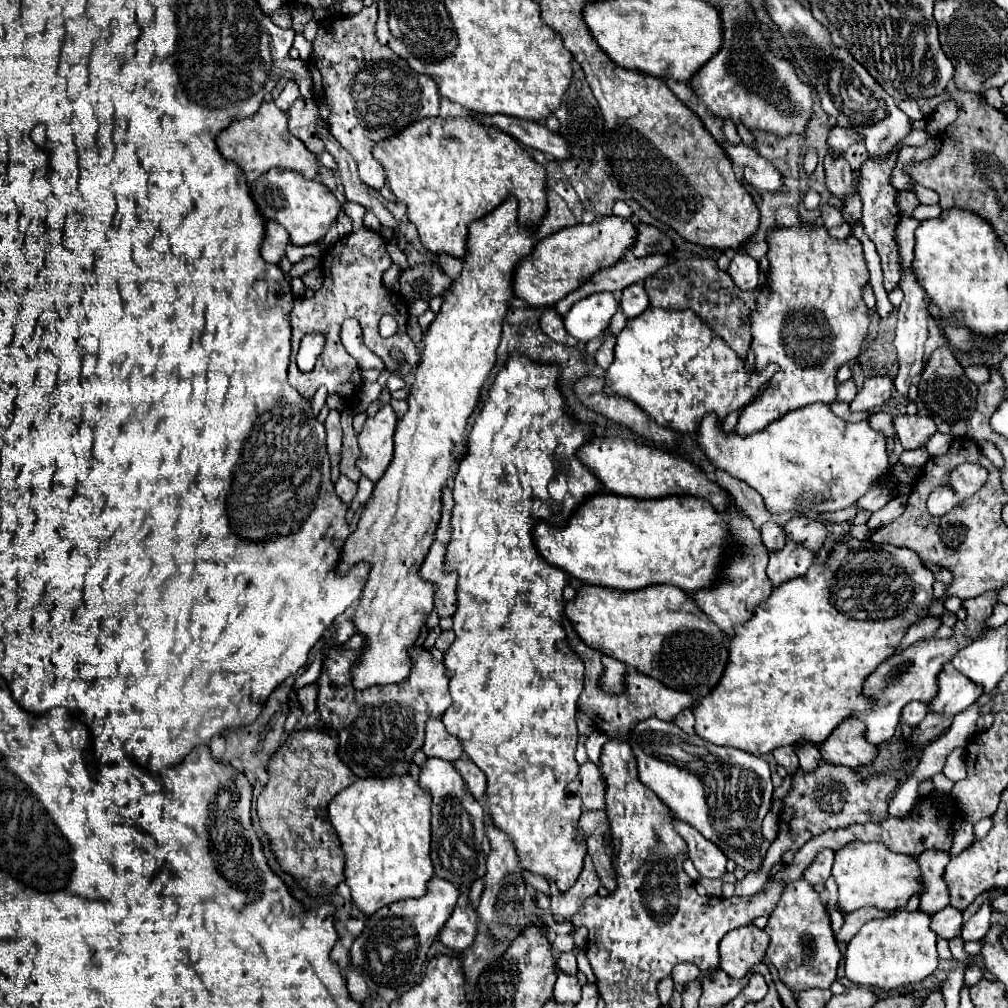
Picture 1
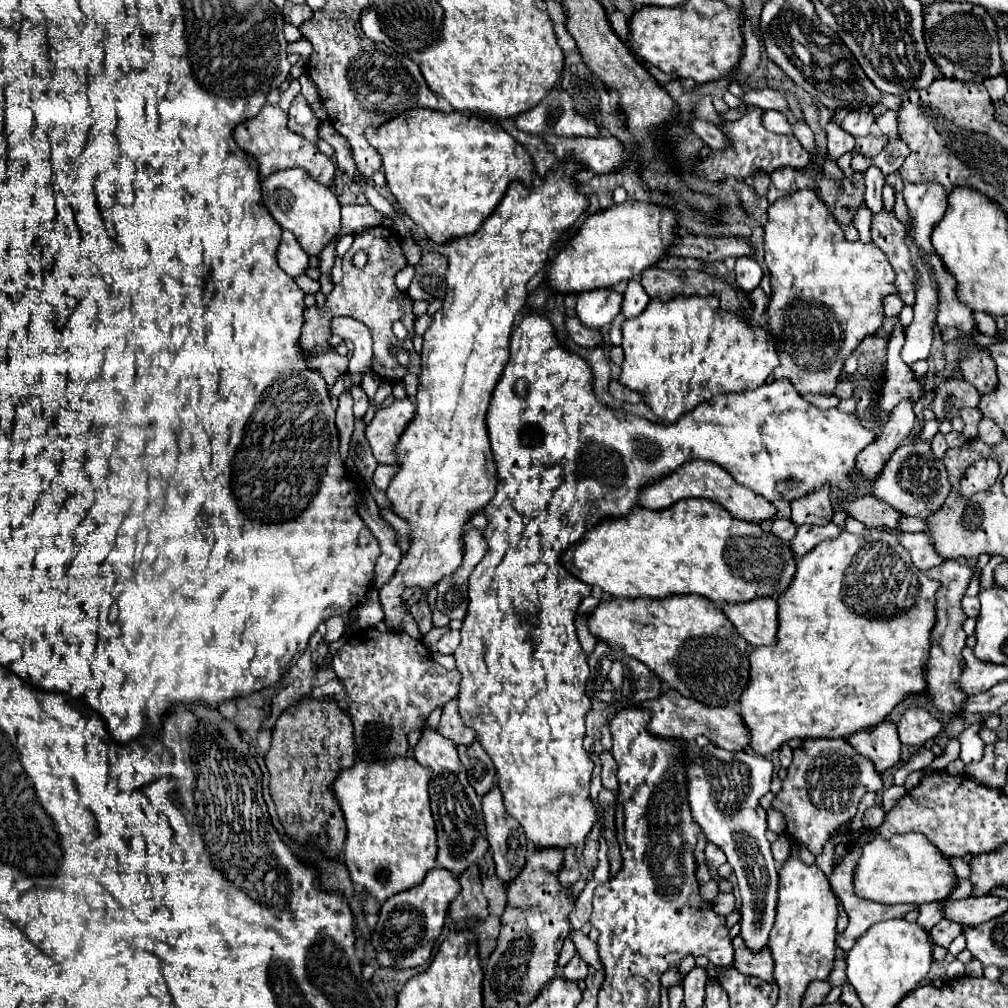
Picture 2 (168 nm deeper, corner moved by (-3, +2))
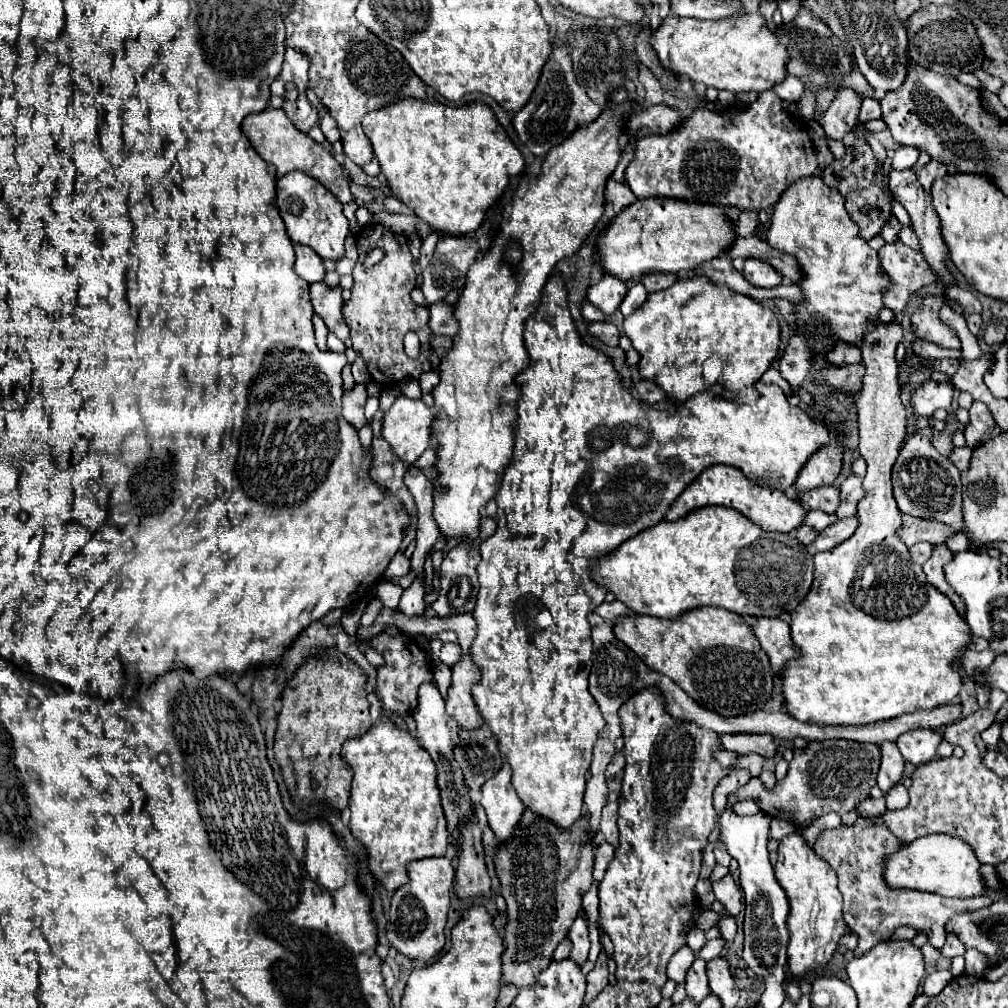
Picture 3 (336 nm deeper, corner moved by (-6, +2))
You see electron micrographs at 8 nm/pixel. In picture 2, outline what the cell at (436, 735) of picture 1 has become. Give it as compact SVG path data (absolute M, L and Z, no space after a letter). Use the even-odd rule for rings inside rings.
M457 698L447 702L443 706L443 714L441 714L441 722L437 732L449 740L453 740L457 746L459 744L471 744L475 740L475 730L467 728L459 716L459 708L457 708Z

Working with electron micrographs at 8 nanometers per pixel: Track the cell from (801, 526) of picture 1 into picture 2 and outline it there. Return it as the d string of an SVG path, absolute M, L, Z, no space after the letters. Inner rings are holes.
M819 488L819 492L811 492L811 496L803 496L791 502L791 520L801 524L825 526L831 522L833 506L829 498L829 488Z

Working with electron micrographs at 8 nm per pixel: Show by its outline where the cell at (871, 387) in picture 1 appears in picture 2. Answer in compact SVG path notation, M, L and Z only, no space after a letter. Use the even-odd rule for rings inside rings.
M897 324L897 328L893 330L893 334L889 338L887 364L885 364L885 372L883 372L881 396L877 402L877 408L887 414L891 412L891 408L895 408L899 404L899 400L917 402L925 392L925 386L915 380L915 374L899 356L901 348L903 348L903 340L905 340L905 336L901 332L901 324Z

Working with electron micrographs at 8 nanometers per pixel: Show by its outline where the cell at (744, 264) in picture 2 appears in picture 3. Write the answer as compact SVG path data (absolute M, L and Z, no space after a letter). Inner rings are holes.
M760 260L744 262L744 278L756 288L774 288L782 282L782 276L778 276L774 268L770 268L768 264L762 264Z

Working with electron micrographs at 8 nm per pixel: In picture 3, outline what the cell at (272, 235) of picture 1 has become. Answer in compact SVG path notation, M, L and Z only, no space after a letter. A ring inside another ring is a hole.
M294 244L294 252L296 252L296 262L294 262L294 272L306 280L308 284L320 282L324 278L324 266L322 266L322 258L312 250L306 248L302 244Z

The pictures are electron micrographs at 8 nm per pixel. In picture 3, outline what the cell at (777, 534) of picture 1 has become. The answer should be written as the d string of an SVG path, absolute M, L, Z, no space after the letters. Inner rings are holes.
M802 524L800 528L796 528L796 538L798 538L798 542L804 544L804 546L808 546L808 544L814 540L814 536L818 536L818 532L816 532L814 528L806 526L806 524Z

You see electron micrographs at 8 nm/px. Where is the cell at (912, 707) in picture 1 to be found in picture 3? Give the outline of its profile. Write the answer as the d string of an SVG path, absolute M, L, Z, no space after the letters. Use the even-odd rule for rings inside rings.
M914 728L914 730L900 734L896 744L898 744L904 760L920 766L920 764L930 762L936 756L936 748L938 748L940 740L942 740L942 736L936 730Z

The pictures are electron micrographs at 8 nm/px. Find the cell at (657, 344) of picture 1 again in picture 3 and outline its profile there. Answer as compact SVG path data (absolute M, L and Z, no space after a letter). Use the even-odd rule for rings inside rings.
M692 276L688 280L678 280L678 284L662 292L652 292L646 304L624 320L622 332L630 338L632 346L640 354L640 362L638 362L640 376L644 380L652 380L654 384L658 384L666 392L672 408L678 408L690 396L704 390L706 376L717 378L716 384L724 388L722 394L728 400L754 404L758 400L756 382L762 378L762 374L768 370L772 360L778 356L780 324L770 308L758 304L750 296L742 296L738 292L728 290L726 286L716 286L710 284L710 280Z

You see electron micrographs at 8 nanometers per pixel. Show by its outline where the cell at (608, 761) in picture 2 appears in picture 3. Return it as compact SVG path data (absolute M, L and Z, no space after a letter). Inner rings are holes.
M616 754L616 756L612 758L612 762L608 764L608 768L606 768L606 778L612 780L616 774L620 774L622 768L624 768L624 756L622 756L622 754Z

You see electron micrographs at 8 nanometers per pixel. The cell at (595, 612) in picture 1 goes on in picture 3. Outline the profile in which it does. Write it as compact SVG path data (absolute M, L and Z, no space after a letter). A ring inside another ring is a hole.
M692 608L676 620L628 614L614 624L614 636L652 670L672 678L706 710L722 716L738 716L762 708L772 698L774 674L768 656L750 626L734 612L722 608Z

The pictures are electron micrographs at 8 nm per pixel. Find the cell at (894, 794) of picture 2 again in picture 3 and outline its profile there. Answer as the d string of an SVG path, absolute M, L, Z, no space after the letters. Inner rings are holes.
M948 834L922 836L884 858L884 880L890 890L920 890L948 898L970 898L984 892L980 878L980 862L970 846Z

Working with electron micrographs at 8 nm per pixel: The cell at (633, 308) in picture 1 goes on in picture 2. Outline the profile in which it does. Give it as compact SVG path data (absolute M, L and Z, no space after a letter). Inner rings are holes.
M631 280L627 284L627 290L623 294L623 304L621 304L621 314L625 318L635 318L639 316L649 304L649 296L643 290L643 286L639 284L639 280Z

